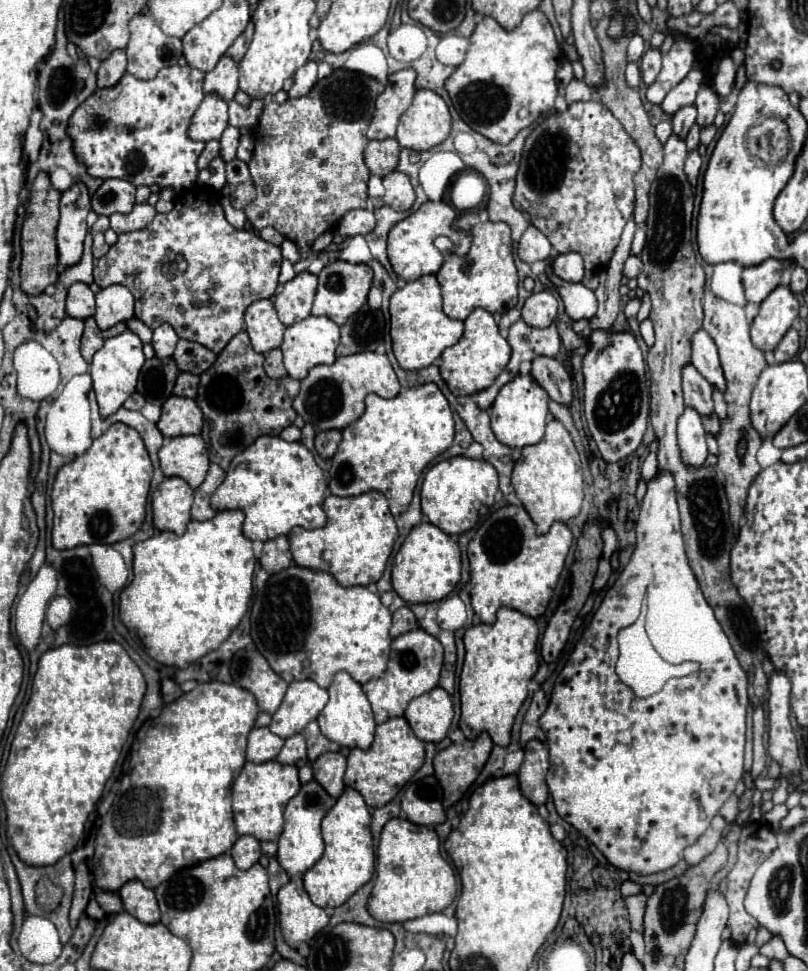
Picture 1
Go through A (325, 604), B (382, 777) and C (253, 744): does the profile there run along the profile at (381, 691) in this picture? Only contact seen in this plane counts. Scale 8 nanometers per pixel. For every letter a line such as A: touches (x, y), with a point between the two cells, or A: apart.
A: touches (386, 665)
B: touches (390, 718)
C: apart

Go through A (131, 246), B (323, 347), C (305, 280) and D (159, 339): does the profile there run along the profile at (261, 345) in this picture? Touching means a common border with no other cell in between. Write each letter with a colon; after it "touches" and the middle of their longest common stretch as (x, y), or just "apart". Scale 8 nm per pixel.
A: touches (248, 306)
B: touches (283, 337)
C: touches (277, 316)
D: apart

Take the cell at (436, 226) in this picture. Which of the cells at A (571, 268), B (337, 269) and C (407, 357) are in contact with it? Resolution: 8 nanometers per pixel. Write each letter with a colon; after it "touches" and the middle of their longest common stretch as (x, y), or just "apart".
A: apart
B: apart
C: touches (421, 276)

